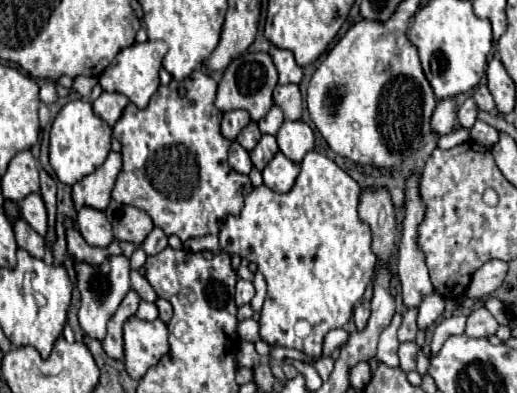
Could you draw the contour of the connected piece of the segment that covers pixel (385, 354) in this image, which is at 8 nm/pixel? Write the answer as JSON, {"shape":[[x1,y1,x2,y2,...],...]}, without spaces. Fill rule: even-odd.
{"shape":[[397,313,397,315,393,315,391,325,381,333,377,353,375,353,375,357,389,367,399,367,399,357,397,357,397,349,399,349,397,329,399,329,399,325,401,325,401,315]]}

